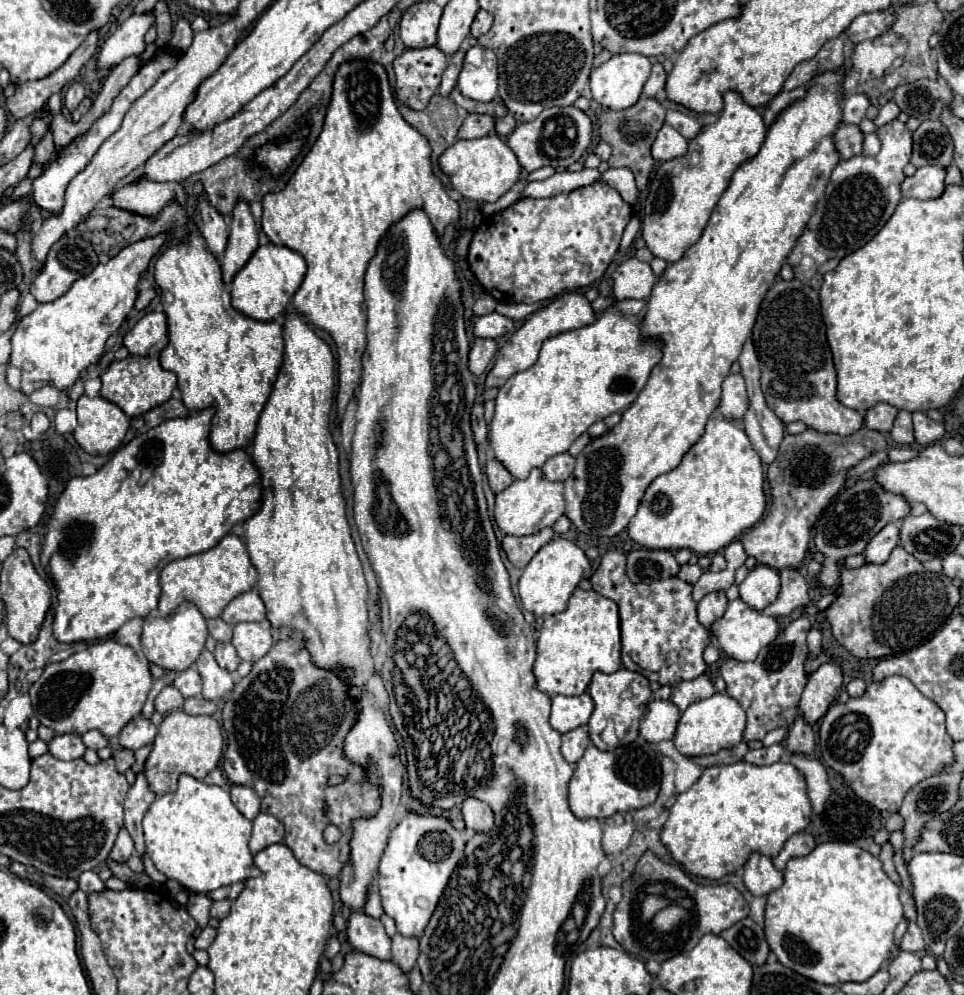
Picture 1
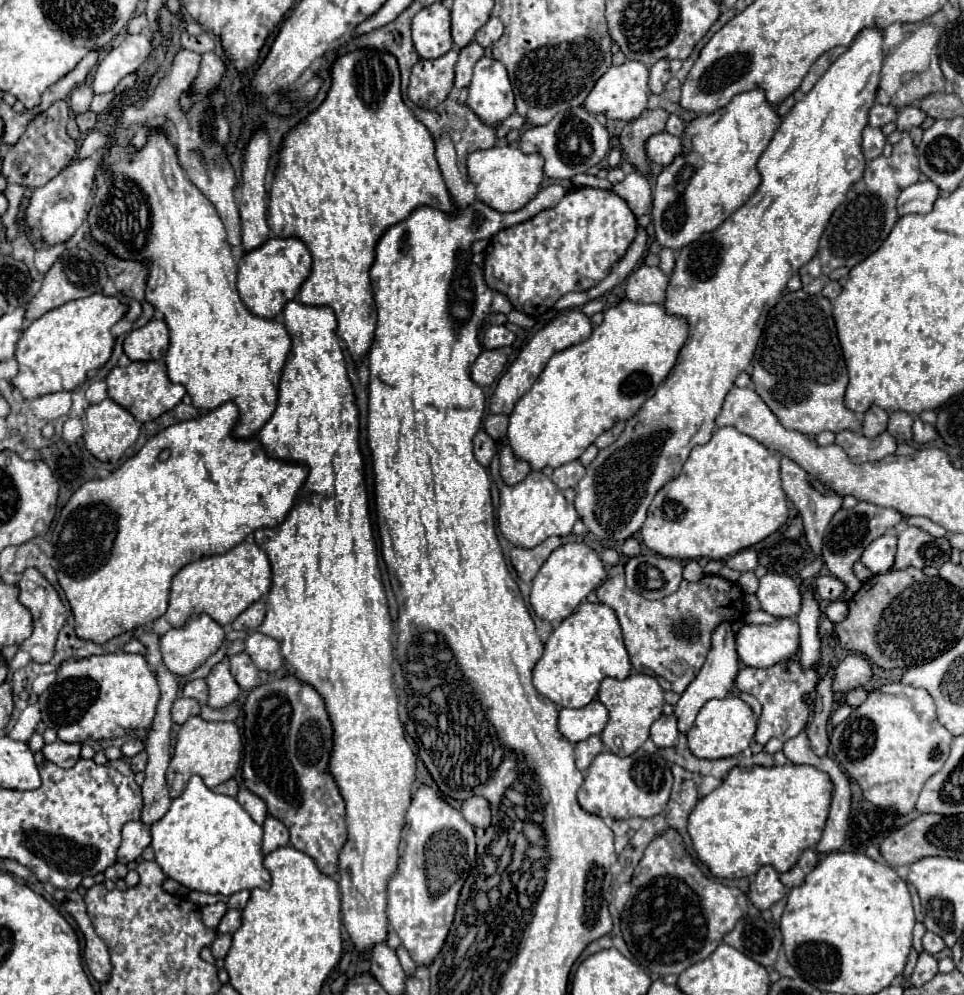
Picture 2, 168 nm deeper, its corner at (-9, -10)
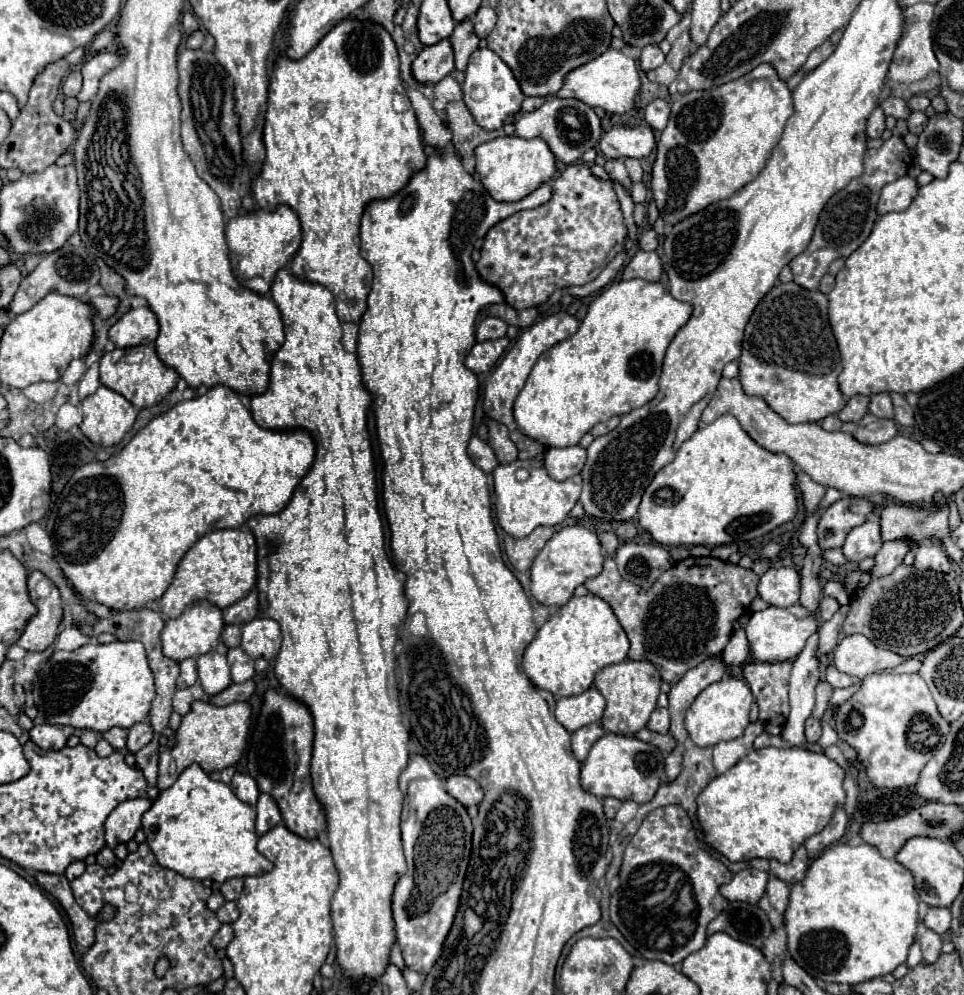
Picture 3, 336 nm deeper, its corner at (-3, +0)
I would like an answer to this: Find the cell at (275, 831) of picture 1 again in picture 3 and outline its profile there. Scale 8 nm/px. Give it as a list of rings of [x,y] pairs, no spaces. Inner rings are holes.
[[[265,793],[259,795],[255,811],[257,811],[257,835],[265,835],[269,829],[281,825],[281,821],[283,821],[277,803]]]

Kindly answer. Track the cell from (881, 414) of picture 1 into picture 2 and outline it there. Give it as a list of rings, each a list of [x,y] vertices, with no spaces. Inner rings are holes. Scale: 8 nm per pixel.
[[[869,407],[865,411],[865,417],[863,417],[861,433],[867,437],[875,437],[875,435],[883,433],[887,427],[887,419],[889,419],[887,411],[883,411],[881,407]]]

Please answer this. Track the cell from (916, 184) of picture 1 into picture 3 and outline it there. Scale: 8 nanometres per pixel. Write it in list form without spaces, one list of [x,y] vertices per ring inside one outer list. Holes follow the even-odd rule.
[[[909,175],[885,185],[885,189],[881,191],[881,199],[877,203],[879,215],[891,213],[891,211],[905,211],[913,203],[917,189],[919,189],[917,179]]]

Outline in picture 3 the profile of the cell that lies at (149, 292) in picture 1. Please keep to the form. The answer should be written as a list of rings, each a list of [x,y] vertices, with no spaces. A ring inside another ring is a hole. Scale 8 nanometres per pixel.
[[[103,295],[103,297],[93,297],[91,299],[93,307],[97,309],[99,317],[93,319],[93,323],[97,323],[99,319],[105,319],[105,317],[111,317],[115,311],[117,311],[117,305],[119,305],[119,299],[113,297],[113,295]]]

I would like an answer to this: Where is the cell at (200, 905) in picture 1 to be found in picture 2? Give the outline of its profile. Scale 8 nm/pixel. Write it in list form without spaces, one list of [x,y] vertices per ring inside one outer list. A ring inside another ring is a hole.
[[[215,903],[215,905],[203,907],[203,911],[201,911],[203,923],[205,923],[207,927],[211,927],[211,929],[217,929],[217,925],[219,925],[221,917],[225,915],[225,911],[227,911],[227,905],[225,905],[225,903]]]

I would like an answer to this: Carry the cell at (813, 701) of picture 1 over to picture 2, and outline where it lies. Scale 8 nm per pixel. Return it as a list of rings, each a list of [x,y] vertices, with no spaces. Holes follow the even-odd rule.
[[[853,653],[853,655],[847,655],[839,663],[839,667],[835,671],[835,677],[833,677],[833,691],[847,693],[855,687],[867,685],[871,679],[873,679],[871,663],[863,655]]]

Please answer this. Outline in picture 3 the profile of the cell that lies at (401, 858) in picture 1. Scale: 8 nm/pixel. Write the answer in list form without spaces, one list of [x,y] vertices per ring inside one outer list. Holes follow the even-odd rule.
[[[413,755],[409,759],[407,769],[399,777],[399,789],[405,793],[401,839],[407,873],[393,891],[393,921],[405,963],[417,973],[427,973],[441,955],[441,945],[457,913],[471,855],[473,827],[465,807],[445,791],[441,777],[435,775],[425,757]]]

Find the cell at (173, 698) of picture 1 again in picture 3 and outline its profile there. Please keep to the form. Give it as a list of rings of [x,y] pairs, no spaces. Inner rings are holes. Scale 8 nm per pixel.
[[[191,685],[191,687],[185,687],[185,689],[177,689],[175,695],[173,695],[173,711],[179,713],[179,715],[185,715],[191,707],[193,701],[199,701],[203,699],[205,693],[199,685]]]

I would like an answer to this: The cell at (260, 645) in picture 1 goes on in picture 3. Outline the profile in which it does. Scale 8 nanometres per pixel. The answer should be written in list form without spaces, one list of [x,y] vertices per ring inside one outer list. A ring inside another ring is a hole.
[[[253,619],[243,625],[241,649],[257,659],[273,659],[281,649],[281,631],[273,619]]]

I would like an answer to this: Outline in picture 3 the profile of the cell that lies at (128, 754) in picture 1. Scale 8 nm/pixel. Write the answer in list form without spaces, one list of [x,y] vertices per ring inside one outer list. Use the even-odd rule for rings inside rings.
[[[145,719],[145,721],[141,721],[141,723],[137,723],[137,725],[133,725],[133,727],[129,729],[127,749],[129,749],[131,753],[137,753],[139,749],[143,749],[143,747],[151,741],[151,737],[153,737],[153,729],[151,729],[149,721]]]

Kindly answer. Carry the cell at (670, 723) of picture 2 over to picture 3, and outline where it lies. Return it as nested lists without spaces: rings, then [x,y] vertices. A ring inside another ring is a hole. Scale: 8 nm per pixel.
[[[657,707],[657,709],[653,711],[647,727],[649,727],[653,733],[669,733],[669,711]]]

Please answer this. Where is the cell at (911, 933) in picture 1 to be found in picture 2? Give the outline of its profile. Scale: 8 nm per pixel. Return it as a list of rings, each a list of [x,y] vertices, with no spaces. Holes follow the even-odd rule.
[[[927,931],[925,937],[923,937],[923,949],[925,949],[927,953],[931,953],[931,955],[937,955],[939,951],[945,949],[945,943],[943,943],[943,939],[939,939],[939,935]]]

